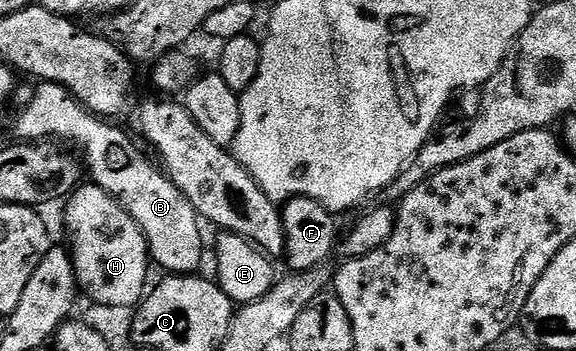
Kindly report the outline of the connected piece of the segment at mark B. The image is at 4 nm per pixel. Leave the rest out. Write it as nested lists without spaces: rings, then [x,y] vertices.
[[[43,82],[35,85],[32,97],[24,104],[24,109],[16,116],[16,132],[21,141],[24,142],[44,142],[49,138],[59,138],[61,141],[73,140],[76,144],[84,147],[83,163],[86,165],[86,172],[90,175],[91,183],[97,184],[102,190],[106,190],[113,198],[121,204],[138,222],[138,226],[144,231],[144,237],[148,243],[148,254],[153,261],[156,260],[168,274],[196,274],[201,271],[200,263],[204,260],[204,232],[200,215],[190,206],[186,194],[174,186],[174,182],[168,173],[156,168],[148,161],[148,156],[139,148],[132,144],[132,140],[120,128],[115,128],[115,123],[101,118],[94,112],[88,111],[83,104],[74,96],[70,96],[66,89],[57,84],[45,84]]]

